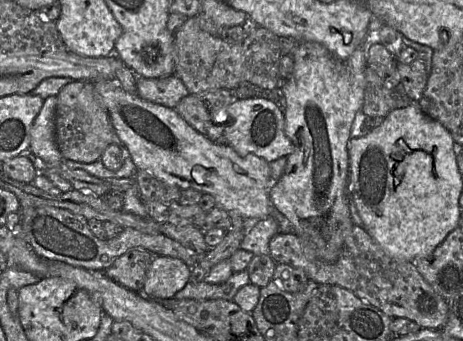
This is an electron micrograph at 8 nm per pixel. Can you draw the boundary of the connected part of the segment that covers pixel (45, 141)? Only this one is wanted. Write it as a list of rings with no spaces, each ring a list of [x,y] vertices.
[[[57,96],[44,99],[43,106],[31,128],[30,152],[47,165],[61,163],[64,158],[55,140],[55,111]]]

